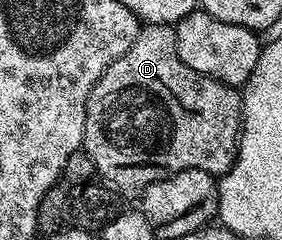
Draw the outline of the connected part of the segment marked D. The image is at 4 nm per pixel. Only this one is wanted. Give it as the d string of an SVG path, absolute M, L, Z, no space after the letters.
M149 23L140 26L133 45L93 85L87 98L82 150L116 192L142 193L149 185L185 169L226 175L239 153L242 129L242 94L189 69L177 53L172 24Z

